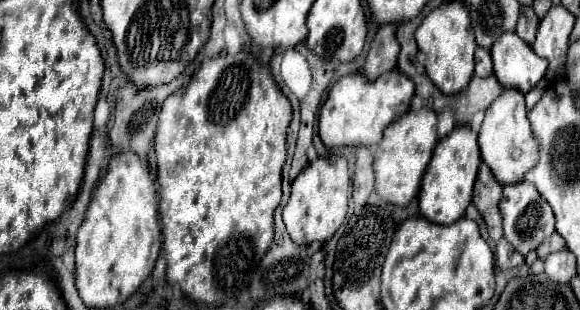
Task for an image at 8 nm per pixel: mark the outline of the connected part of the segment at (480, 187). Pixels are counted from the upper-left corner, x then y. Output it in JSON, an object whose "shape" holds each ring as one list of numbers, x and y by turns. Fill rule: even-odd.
{"shape":[[481,162,477,180,475,180,475,190,473,190,473,204,481,212,483,220,487,222,489,236,497,242,503,238,501,230,501,214,499,214,499,202,501,202,503,186,493,180,493,174,489,172,487,164]]}

